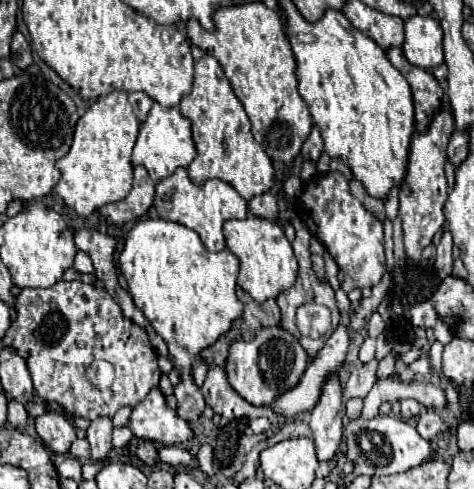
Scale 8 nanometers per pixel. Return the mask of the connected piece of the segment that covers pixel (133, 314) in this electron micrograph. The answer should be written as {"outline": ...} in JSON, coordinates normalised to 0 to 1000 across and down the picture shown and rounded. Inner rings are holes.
{"outline":[[[177,468],[177,472],[165,472],[156,481],[156,497],[169,513],[190,521],[190,530],[198,538],[203,566],[219,579],[222,593],[245,611],[262,648],[278,652],[291,669],[304,669],[312,677],[312,693],[333,726],[354,726],[350,701],[338,693],[338,685],[329,685],[329,677],[321,677],[316,661],[304,652],[304,640],[283,624],[274,599],[262,595],[249,579],[247,556],[241,550],[241,513],[245,513],[249,493],[232,481],[211,476],[211,472]]]}

